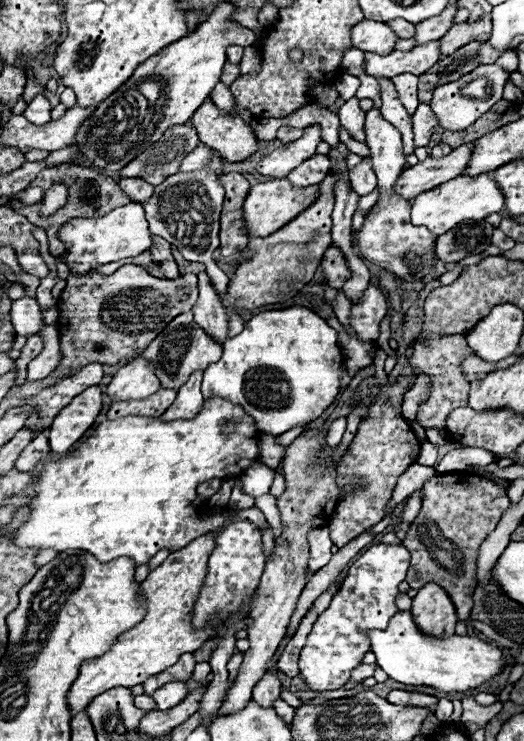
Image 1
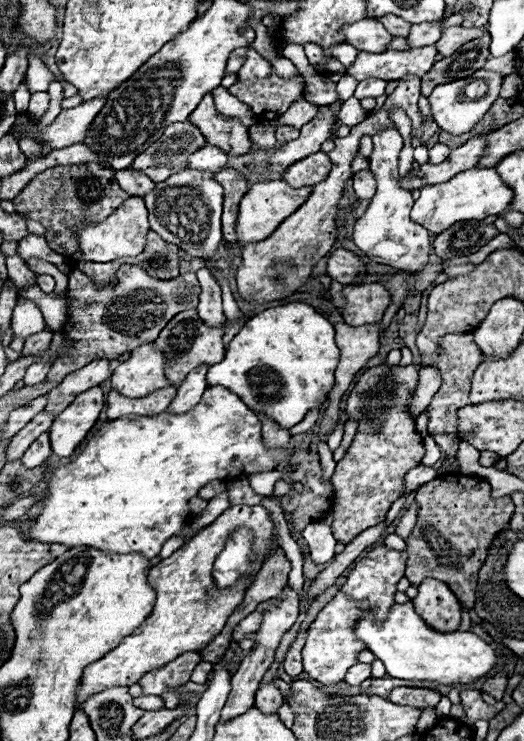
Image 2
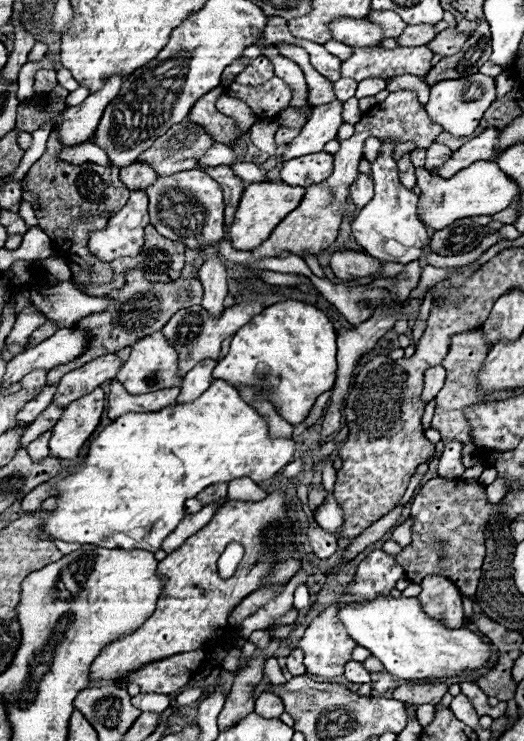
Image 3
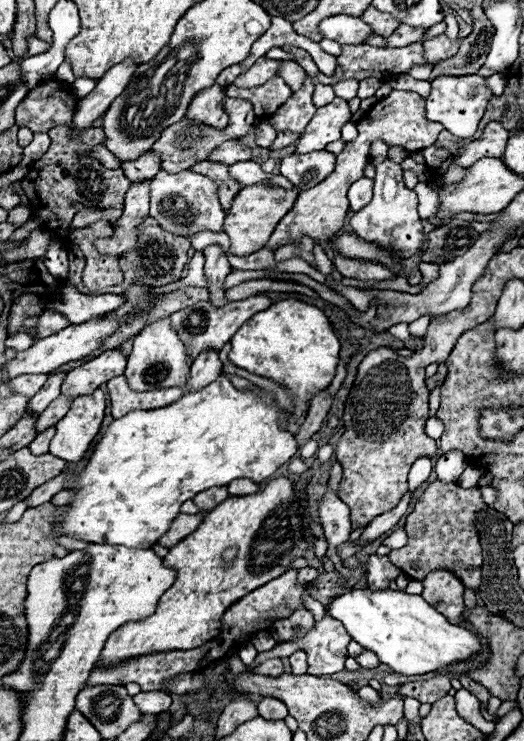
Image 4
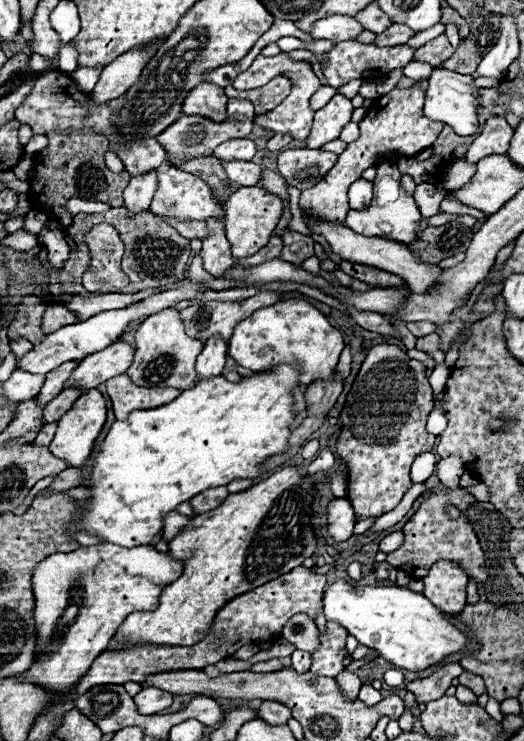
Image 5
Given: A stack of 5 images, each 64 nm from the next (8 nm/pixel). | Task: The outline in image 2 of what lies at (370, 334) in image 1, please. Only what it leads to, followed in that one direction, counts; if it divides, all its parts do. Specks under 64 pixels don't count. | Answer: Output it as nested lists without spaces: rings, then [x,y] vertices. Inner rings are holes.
[[[378,282],[362,286],[344,286],[344,296],[344,322],[350,326],[378,324],[390,304],[390,292]]]

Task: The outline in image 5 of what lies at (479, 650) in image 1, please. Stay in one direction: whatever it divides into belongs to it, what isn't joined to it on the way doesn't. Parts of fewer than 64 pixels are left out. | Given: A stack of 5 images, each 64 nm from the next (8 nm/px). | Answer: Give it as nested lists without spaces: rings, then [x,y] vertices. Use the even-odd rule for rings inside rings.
[[[336,580],[324,594],[326,620],[340,622],[360,644],[378,650],[378,654],[408,672],[420,672],[444,662],[448,656],[466,652],[472,638],[458,630],[424,594],[400,586],[352,586]]]

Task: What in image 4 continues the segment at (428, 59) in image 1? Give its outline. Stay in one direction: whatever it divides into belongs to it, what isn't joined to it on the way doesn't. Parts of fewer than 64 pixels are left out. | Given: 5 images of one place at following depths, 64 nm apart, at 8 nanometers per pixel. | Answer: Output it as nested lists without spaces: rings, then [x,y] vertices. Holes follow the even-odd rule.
[[[344,44],[338,56],[338,66],[332,78],[390,78],[396,74],[406,74],[414,66],[428,64],[424,60],[422,44],[404,48],[378,48],[378,46],[356,46]]]

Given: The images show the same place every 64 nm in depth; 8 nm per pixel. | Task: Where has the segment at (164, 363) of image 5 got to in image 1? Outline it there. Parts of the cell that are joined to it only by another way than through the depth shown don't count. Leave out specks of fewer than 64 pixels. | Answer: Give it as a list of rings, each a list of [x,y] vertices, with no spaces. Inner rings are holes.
[[[136,356],[124,368],[120,368],[120,372],[112,378],[106,394],[110,400],[124,402],[124,400],[146,398],[148,394],[154,394],[156,390],[160,390],[160,384],[150,364],[144,358]]]

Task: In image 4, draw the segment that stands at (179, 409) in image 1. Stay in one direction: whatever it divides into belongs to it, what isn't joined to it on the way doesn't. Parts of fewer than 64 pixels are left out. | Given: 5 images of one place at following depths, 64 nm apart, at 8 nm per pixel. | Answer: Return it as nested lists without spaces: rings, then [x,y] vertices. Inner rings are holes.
[[[206,352],[200,354],[194,364],[190,366],[190,378],[186,384],[186,392],[196,392],[202,390],[204,386],[208,386],[212,380],[216,380],[220,376],[222,370],[222,362],[218,360],[218,352]]]

